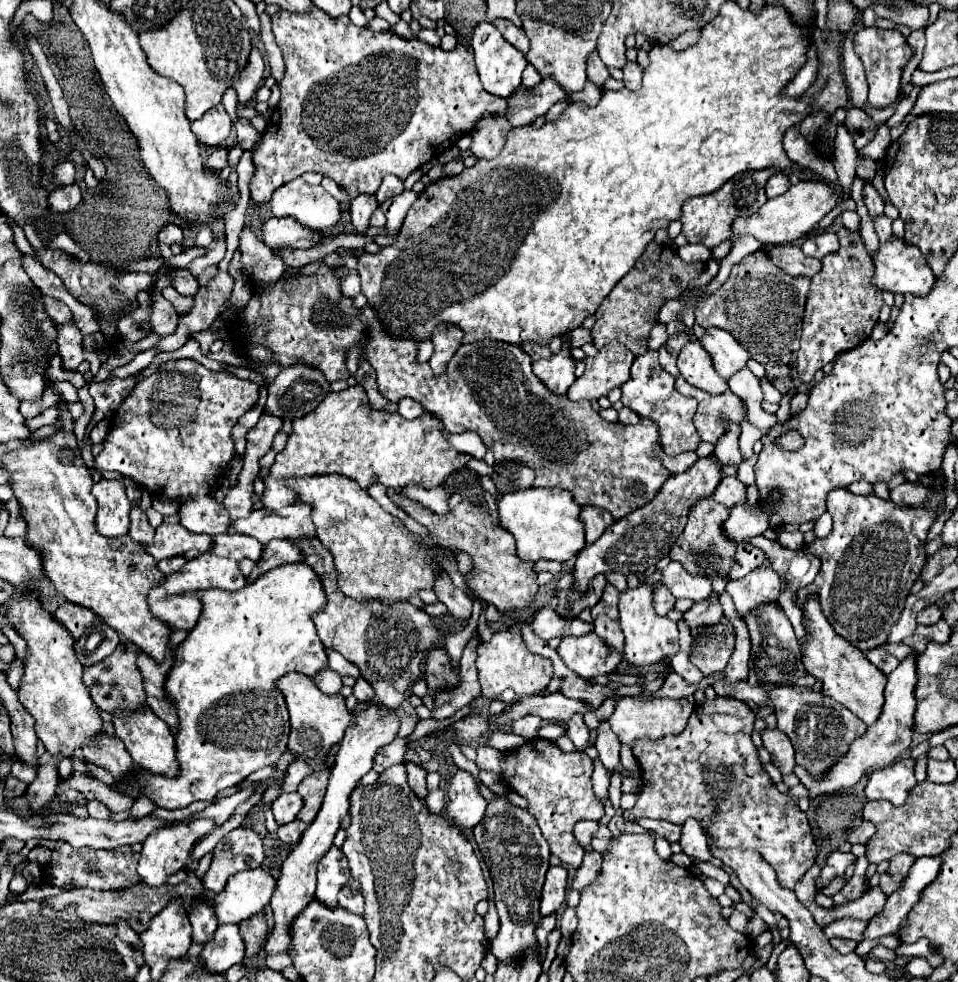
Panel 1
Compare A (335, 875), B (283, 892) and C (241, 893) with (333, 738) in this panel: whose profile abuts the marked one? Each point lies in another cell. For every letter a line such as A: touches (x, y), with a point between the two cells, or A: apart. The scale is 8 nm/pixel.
A: apart
B: touches (350, 727)
C: apart

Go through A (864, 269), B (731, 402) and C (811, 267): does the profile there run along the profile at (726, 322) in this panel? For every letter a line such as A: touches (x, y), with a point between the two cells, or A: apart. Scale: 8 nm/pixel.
A: touches (799, 344)
B: apart
C: touches (781, 269)

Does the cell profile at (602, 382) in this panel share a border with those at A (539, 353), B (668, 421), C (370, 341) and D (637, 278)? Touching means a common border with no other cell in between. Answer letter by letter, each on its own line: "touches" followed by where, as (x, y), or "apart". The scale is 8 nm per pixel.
A: apart
B: touches (629, 373)
C: touches (577, 401)
D: touches (620, 343)

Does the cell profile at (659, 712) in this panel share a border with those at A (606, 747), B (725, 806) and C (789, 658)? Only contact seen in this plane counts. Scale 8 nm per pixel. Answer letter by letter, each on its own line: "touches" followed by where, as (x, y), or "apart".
A: touches (614, 732)
B: touches (668, 734)
C: apart

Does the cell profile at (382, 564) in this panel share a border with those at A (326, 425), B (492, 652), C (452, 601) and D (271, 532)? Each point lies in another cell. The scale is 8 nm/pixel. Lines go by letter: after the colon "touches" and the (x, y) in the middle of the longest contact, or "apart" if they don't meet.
A: touches (317, 475)
B: apart
C: touches (437, 578)
D: touches (311, 516)

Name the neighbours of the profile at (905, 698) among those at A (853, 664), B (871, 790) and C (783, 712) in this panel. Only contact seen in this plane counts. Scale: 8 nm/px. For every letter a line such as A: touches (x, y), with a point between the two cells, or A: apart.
A: touches (883, 703)
B: touches (886, 765)
C: touches (834, 764)

